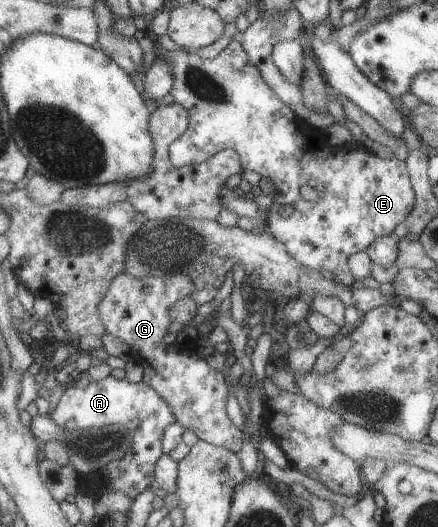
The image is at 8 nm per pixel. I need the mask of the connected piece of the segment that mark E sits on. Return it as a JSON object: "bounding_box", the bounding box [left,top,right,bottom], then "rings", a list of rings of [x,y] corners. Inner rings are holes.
{"bounding_box":[164,40,415,286],"rings":[[[235,40],[227,43],[225,49],[213,59],[203,59],[199,54],[181,49],[166,51],[164,58],[170,64],[173,75],[173,86],[169,94],[188,117],[188,127],[168,146],[171,166],[177,168],[200,164],[216,152],[231,149],[239,157],[242,170],[254,171],[261,177],[267,177],[275,185],[273,203],[266,211],[267,232],[284,246],[287,254],[299,266],[319,273],[331,272],[334,281],[340,285],[355,286],[347,259],[352,254],[365,252],[376,238],[392,235],[395,227],[406,221],[414,205],[415,197],[406,163],[396,158],[379,159],[369,149],[356,143],[347,147],[329,145],[323,133],[307,129],[301,120],[297,121],[299,118],[296,114],[262,81],[260,72]],[[309,179],[317,181],[323,188],[321,197],[316,201],[305,201],[299,193],[299,188]],[[281,205],[290,205],[293,213],[288,217],[281,217],[278,213]]]}

